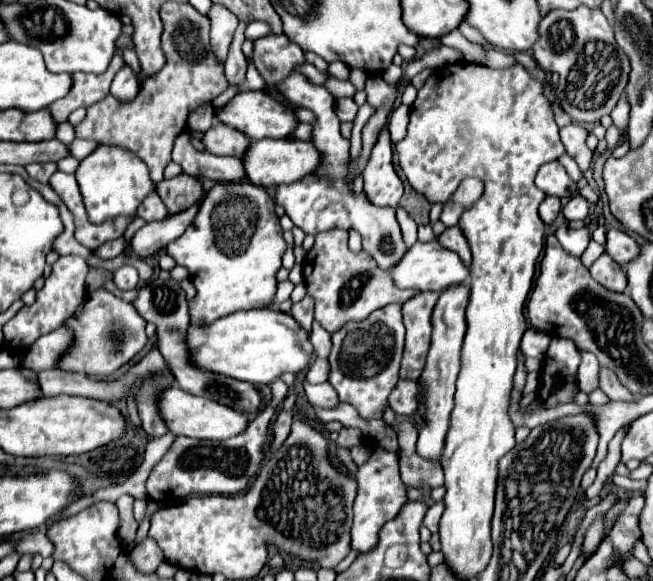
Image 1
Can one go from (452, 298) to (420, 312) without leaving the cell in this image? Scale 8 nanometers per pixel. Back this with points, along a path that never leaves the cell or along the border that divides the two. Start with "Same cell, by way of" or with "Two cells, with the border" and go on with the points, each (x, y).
Two cells, with the border (419, 381), (432, 343), (432, 314), (438, 303), (440, 293)

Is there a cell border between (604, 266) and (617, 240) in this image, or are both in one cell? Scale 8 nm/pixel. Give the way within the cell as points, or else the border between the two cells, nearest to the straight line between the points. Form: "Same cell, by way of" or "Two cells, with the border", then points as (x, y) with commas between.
Two cells, with the border (605, 251), (616, 262), (618, 262), (618, 264), (623, 269), (625, 269)

